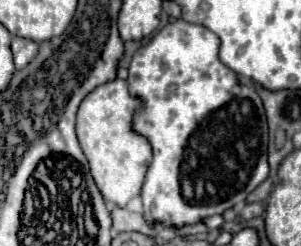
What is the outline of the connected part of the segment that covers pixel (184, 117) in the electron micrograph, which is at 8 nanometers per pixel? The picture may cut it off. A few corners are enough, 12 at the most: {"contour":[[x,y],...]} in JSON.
{"contour":[[176,19],[128,67],[148,223],[222,215],[268,177],[254,87]]}

